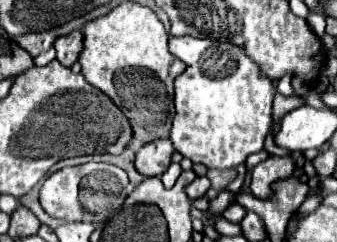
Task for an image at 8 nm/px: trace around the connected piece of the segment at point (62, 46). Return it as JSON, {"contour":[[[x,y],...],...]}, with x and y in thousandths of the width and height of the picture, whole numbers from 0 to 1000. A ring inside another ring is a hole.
{"contour":[[[214,128],[214,136],[202,136],[202,145],[172,153],[172,161],[160,169],[166,244],[172,244],[184,269],[208,277],[208,269],[231,244],[231,227],[237,227],[237,211],[243,211],[243,169],[249,169],[243,128]]]}

